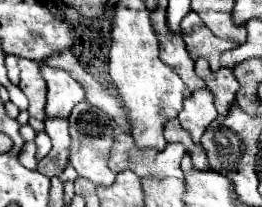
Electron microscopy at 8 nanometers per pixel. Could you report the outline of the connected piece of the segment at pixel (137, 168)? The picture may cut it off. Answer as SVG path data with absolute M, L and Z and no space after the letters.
M118 133L114 139L114 149L108 159L108 165L114 173L124 169L134 171L138 177L178 177L182 179L180 161L186 149L182 143L168 143L162 151L156 149L140 149L134 143L130 133Z

